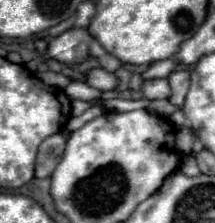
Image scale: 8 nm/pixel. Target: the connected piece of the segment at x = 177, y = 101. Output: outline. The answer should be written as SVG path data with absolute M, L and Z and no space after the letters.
M176 69L170 77L168 77L168 83L170 83L170 89L172 89L172 95L168 97L168 101L176 107L182 107L184 103L184 97L186 97L186 91L188 91L188 85L190 85L190 71L186 69Z

